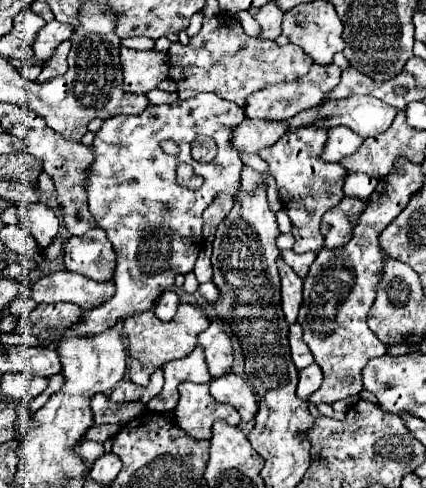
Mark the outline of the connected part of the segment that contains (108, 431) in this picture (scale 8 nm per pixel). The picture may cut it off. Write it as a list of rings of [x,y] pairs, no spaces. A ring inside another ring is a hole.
[[[104,424],[99,426],[93,426],[90,429],[88,429],[86,435],[84,435],[84,439],[82,439],[82,442],[105,442],[109,437],[115,436],[121,428],[121,424]]]

